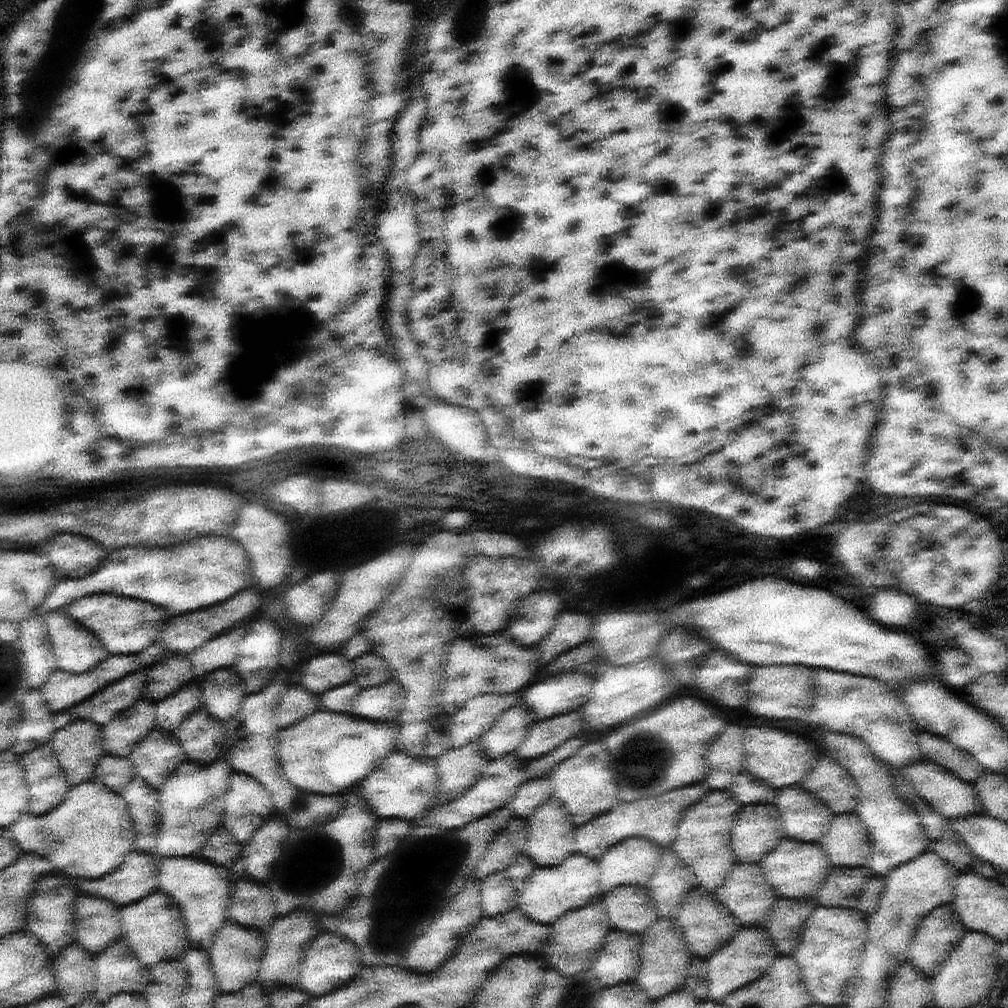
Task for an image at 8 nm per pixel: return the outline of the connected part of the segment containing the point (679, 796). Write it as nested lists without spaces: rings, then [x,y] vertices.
[[[697,780],[689,785],[662,793],[662,796],[618,803],[612,810],[598,816],[597,819],[579,825],[576,853],[599,859],[615,844],[632,837],[654,840],[664,849],[674,849],[674,842],[678,836],[678,822],[680,822],[682,814],[686,812],[688,806],[696,804],[700,798],[704,798],[707,790],[708,783]]]

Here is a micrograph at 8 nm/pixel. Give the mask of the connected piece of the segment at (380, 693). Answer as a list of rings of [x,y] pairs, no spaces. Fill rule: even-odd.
[[[395,681],[384,686],[361,688],[352,708],[352,716],[374,722],[394,723],[399,721],[404,703],[405,697],[400,694],[400,688]]]

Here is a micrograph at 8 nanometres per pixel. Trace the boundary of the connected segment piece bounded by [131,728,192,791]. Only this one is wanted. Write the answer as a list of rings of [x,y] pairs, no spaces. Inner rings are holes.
[[[160,728],[154,730],[149,739],[143,740],[131,757],[137,764],[138,777],[160,791],[182,764],[192,760],[181,740]]]

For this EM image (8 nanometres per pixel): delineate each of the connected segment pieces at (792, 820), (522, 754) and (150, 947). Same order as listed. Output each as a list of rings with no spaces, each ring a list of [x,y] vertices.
[[[798,785],[784,788],[780,796],[776,796],[775,805],[782,811],[788,837],[803,843],[826,840],[835,814],[825,801],[814,796],[814,792]]]
[[[578,711],[554,716],[551,720],[541,720],[532,725],[529,738],[521,744],[517,758],[536,760],[550,754],[565,740],[580,737],[584,733],[584,724]]]
[[[156,891],[148,898],[125,907],[122,922],[126,928],[124,935],[133,945],[136,956],[150,969],[158,968],[162,960],[183,960],[186,952],[190,952],[191,930],[186,926],[182,904],[178,904],[178,900],[169,894]]]

